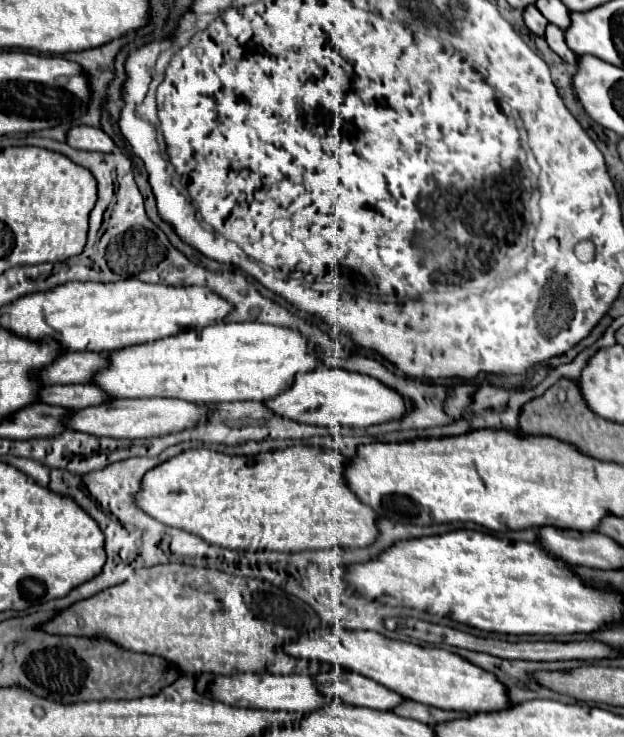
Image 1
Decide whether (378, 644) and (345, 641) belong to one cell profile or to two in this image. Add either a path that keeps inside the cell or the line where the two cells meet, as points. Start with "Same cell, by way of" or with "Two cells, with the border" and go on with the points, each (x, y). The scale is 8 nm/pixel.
Same cell, by way of (363, 655)

